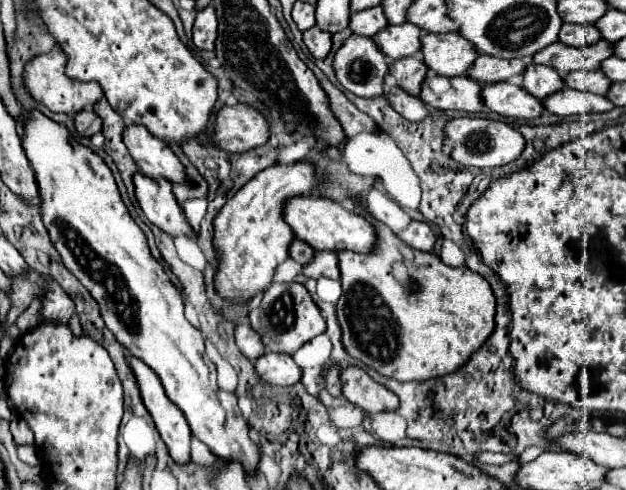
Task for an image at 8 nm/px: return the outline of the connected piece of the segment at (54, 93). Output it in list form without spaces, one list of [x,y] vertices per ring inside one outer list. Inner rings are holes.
[[[53,49],[49,53],[39,55],[37,59],[31,59],[31,63],[27,63],[25,73],[23,73],[23,81],[25,81],[25,87],[27,87],[29,95],[35,101],[43,103],[53,113],[65,113],[65,115],[73,117],[81,109],[93,107],[103,97],[103,91],[101,91],[99,83],[95,83],[95,81],[79,83],[79,81],[67,77],[65,75],[65,65],[67,65],[67,55],[59,49]]]

